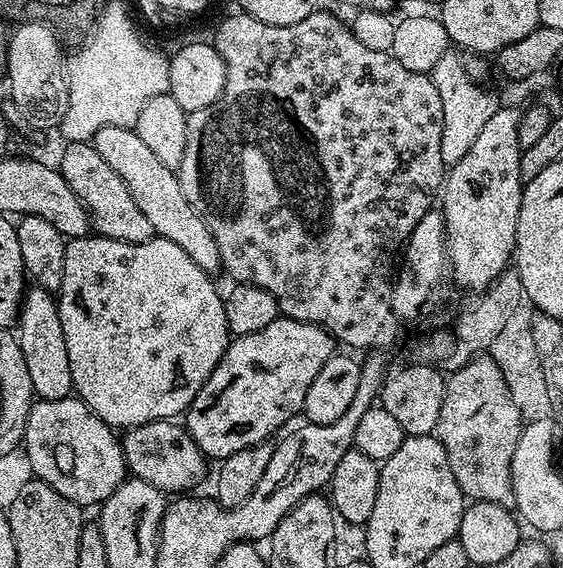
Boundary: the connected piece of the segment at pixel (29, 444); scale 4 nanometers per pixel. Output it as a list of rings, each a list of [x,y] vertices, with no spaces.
[[[79,397],[41,399],[33,402],[28,414],[22,451],[28,454],[31,474],[50,485],[50,489],[58,489],[62,497],[81,505],[99,505],[112,496],[114,489],[118,489],[118,485],[122,485],[129,474],[120,440],[121,436],[106,421],[98,418]]]

